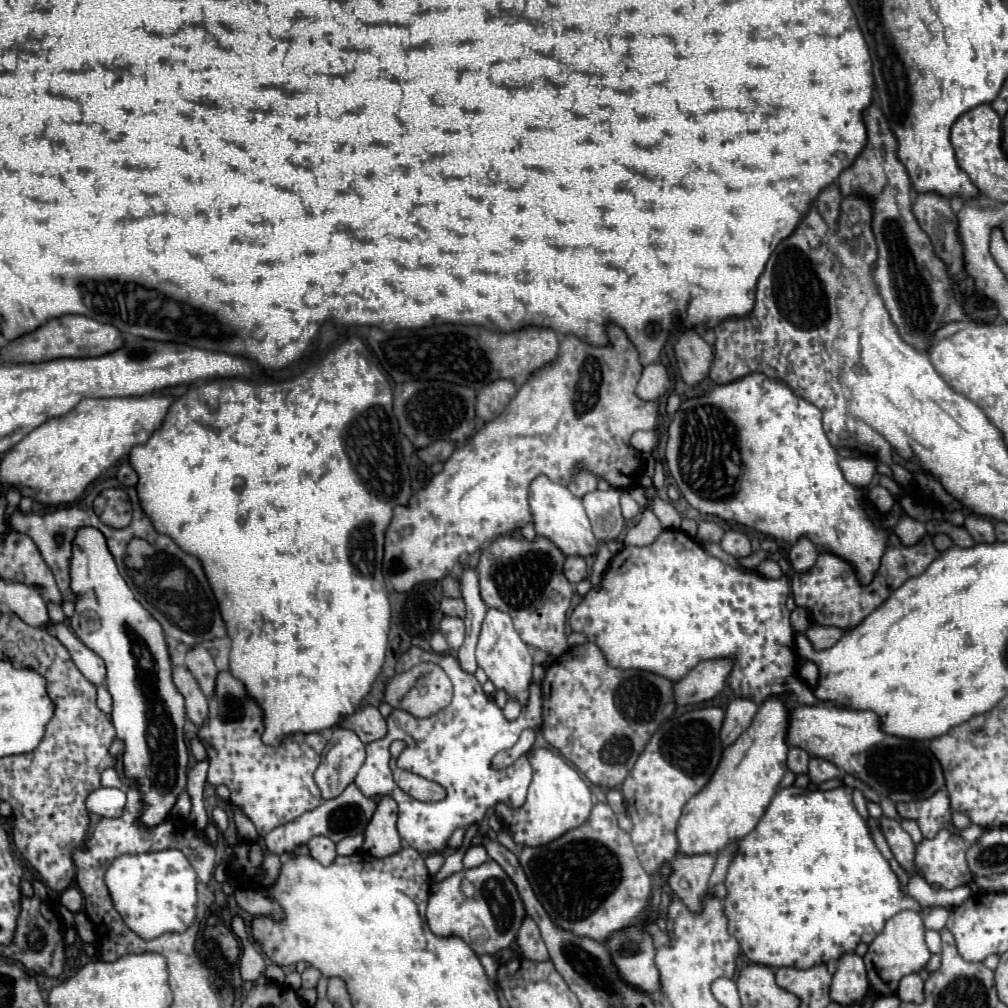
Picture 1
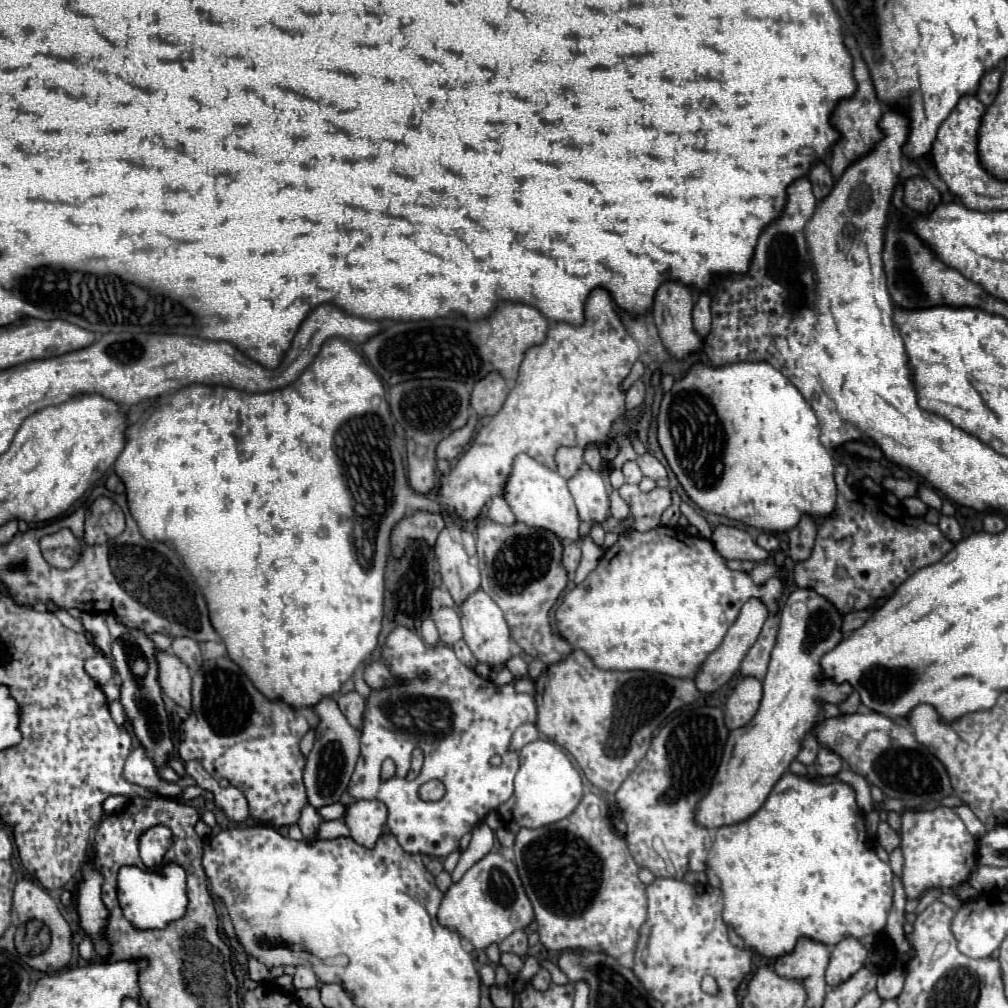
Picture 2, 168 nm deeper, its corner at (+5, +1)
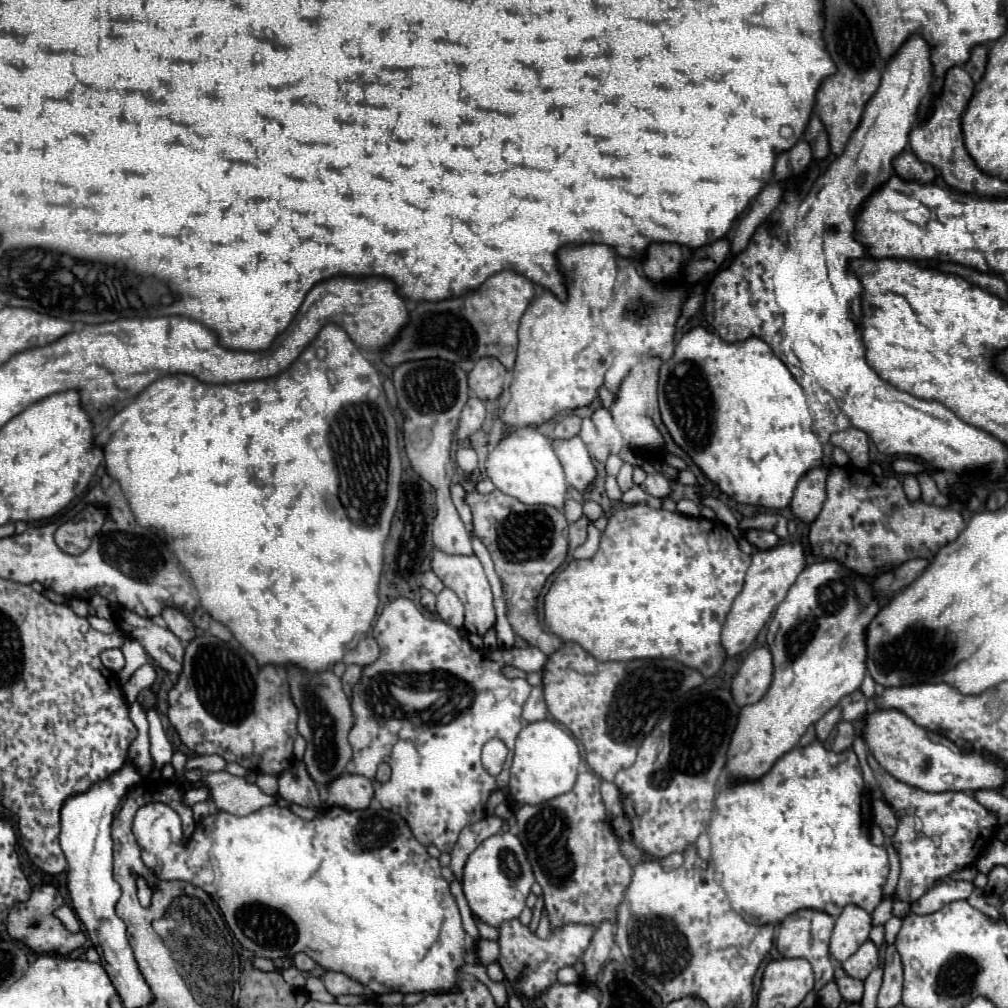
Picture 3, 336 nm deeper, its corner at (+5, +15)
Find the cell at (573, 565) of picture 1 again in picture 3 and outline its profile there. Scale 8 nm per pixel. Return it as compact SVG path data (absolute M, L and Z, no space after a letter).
M581 517L579 521L575 521L575 523L569 525L569 547L571 549L575 549L581 543L585 543L585 539L587 539L587 525L589 523L591 521L587 517Z

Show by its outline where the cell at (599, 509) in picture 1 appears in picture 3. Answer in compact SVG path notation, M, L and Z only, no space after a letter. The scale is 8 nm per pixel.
M579 437L569 441L553 441L553 449L565 469L567 483L571 483L571 487L575 487L579 493L585 493L597 479L597 469L583 441Z

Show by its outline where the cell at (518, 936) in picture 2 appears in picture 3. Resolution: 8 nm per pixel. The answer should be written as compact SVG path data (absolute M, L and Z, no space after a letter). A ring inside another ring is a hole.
M511 919L499 925L499 965L503 969L503 973L507 975L507 979L515 985L515 989L527 997L535 997L539 993L543 993L547 987L551 987L557 981L557 971L561 967L573 965L577 959L581 959L583 951L587 949L595 929L587 927L587 925L565 925L559 927L551 933L549 939L539 939L535 937L525 925L519 923L519 919ZM521 975L521 981L517 981L517 977Z

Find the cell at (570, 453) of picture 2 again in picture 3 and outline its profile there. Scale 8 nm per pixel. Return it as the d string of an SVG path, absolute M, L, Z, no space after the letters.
M563 415L559 421L557 421L557 425L555 425L555 429L553 429L553 433L549 435L549 439L551 441L555 441L555 439L561 439L561 441L565 441L565 439L571 439L571 437L575 437L577 433L579 433L579 429L581 429L581 419L577 417L577 415Z

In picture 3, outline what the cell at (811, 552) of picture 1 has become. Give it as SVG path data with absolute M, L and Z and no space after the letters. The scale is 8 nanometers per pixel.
M817 467L817 469L811 469L799 481L791 501L791 511L799 521L813 523L815 517L819 515L821 505L825 501L825 479L827 479L827 469Z

